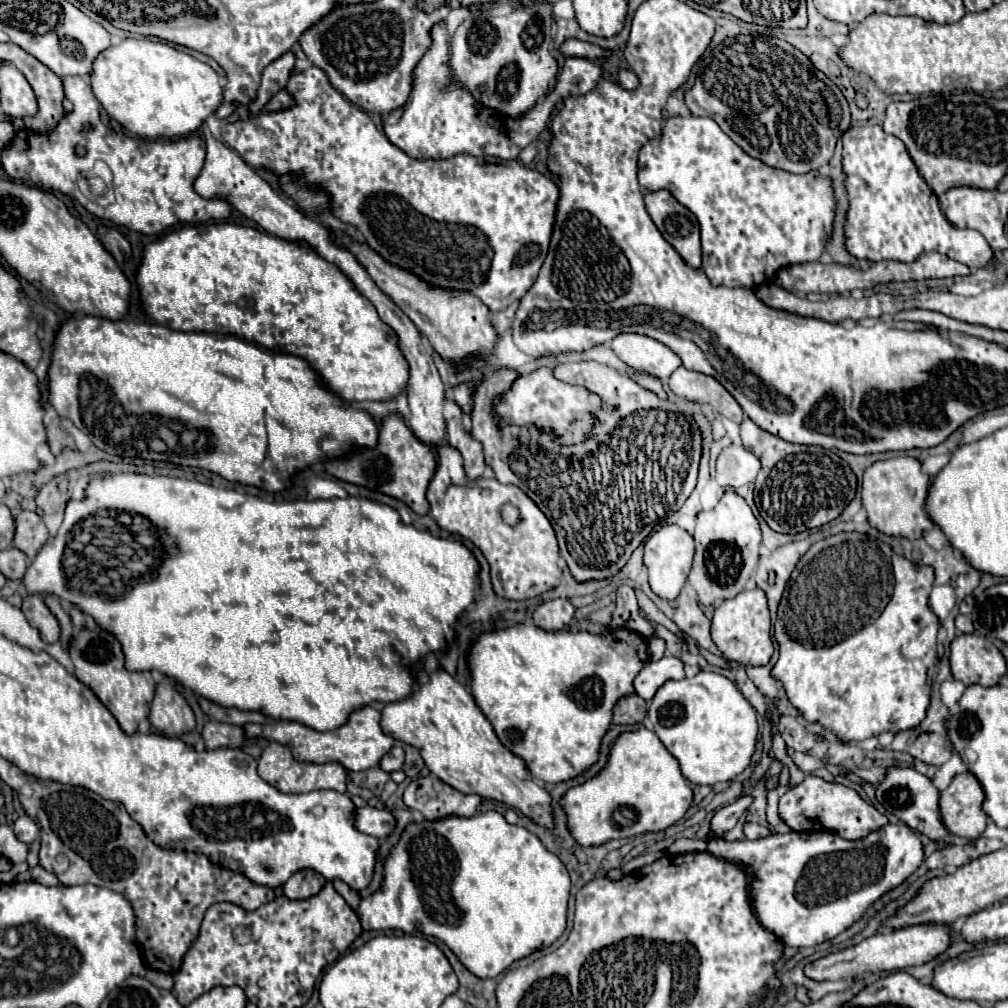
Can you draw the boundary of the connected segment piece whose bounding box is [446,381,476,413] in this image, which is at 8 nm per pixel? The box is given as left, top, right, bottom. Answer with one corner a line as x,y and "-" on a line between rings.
476,381
462,383
462,385
454,387
454,389
450,389
450,391
446,393
446,399
458,403
462,411
470,413
470,409
472,409
472,385
474,385
474,383
476,383

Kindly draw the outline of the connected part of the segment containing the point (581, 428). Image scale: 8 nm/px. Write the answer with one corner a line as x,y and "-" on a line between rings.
542,367
530,375
522,375
514,381
510,391
502,397
500,403
496,403
494,413
500,417
500,425
516,423
516,425
528,425
534,423
550,433
556,435
556,439
562,445
574,445
586,439
586,433
590,425
594,423
592,411
600,409
600,397
586,391
584,387
568,385
558,381
552,375
552,369

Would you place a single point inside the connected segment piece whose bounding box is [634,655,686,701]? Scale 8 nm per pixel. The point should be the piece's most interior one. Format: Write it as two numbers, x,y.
656,673

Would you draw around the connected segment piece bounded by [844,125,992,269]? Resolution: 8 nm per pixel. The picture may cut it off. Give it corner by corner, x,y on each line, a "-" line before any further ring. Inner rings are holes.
880,125
852,127
844,133
844,173
846,173
846,191
850,199
850,209
846,217
846,235
848,235
846,247
858,259
870,261
894,259
910,263
926,251
938,251
954,261
968,265
970,269
980,269
992,259
992,249
978,231
958,229
946,221
946,217
940,213
934,191
920,177
904,143
898,137
884,133

